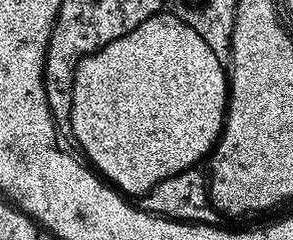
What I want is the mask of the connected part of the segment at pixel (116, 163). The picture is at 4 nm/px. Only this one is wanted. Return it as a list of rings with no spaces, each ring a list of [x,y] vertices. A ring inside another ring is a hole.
[[[147,22],[142,24],[134,24],[132,30],[132,38],[118,38],[120,46],[114,46],[110,42],[101,42],[88,50],[82,52],[82,58],[74,58],[72,62],[72,76],[70,82],[74,82],[74,102],[70,104],[72,116],[70,121],[76,124],[76,137],[80,139],[75,141],[75,147],[84,144],[83,148],[88,148],[88,155],[92,156],[92,160],[96,160],[96,164],[100,164],[100,168],[104,168],[104,172],[108,172],[111,181],[120,180],[120,184],[124,184],[124,188],[132,188],[132,198],[140,198],[140,188],[145,188],[147,192],[155,187],[160,180],[160,176],[169,176],[171,172],[176,172],[176,168],[184,168],[184,164],[189,164],[195,169],[200,163],[202,154],[210,145],[217,143],[213,138],[212,132],[220,132],[216,128],[216,124],[224,124],[224,120],[216,120],[216,112],[226,112],[222,106],[224,101],[224,78],[220,76],[220,68],[216,68],[216,64],[212,64],[212,50],[208,50],[208,64],[204,64],[204,56],[202,55],[202,46],[199,45],[200,35],[197,32],[185,31],[187,25],[185,22]],[[196,112],[212,112],[212,120],[204,120],[204,116],[200,116],[200,120],[192,120],[192,116],[196,116]]]

